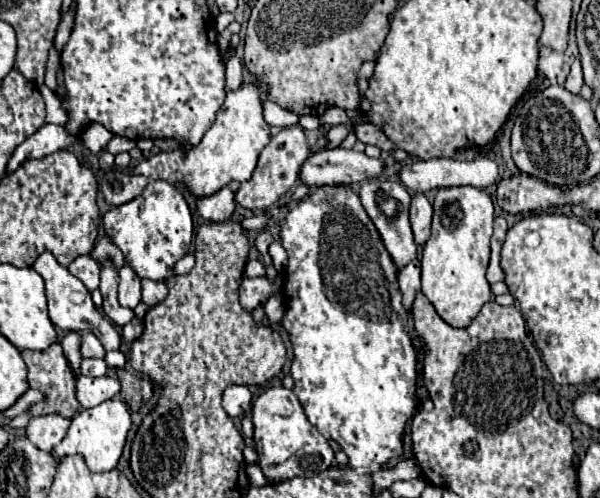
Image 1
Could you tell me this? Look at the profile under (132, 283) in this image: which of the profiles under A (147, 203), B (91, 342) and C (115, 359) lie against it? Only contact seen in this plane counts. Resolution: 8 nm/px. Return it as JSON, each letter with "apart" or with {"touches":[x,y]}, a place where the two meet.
{"A":{"touches":[133,270]},"B":"apart","C":"apart"}

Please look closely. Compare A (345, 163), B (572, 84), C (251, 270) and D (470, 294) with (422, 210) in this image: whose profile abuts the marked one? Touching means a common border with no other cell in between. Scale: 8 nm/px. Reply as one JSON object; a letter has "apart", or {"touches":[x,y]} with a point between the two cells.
{"A":"apart","B":"apart","C":"apart","D":{"touches":[430,222]}}

